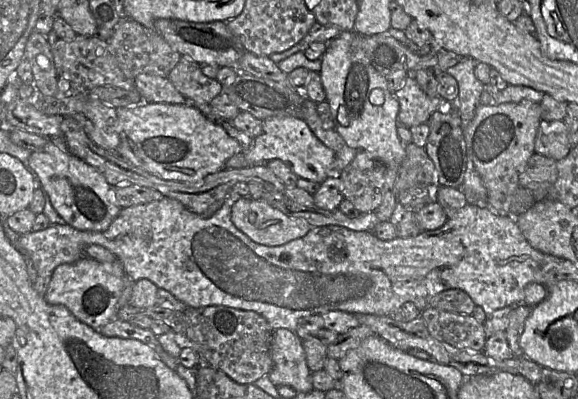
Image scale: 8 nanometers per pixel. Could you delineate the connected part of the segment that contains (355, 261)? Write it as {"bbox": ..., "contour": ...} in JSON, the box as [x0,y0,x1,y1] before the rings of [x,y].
{"bbox":[17,192,561,333],"contour":[[[44,192],[44,200],[45,206],[43,213],[49,219],[50,225],[44,230],[31,231],[24,235],[20,235],[19,245],[17,247],[28,259],[31,260],[39,275],[52,276],[52,273],[57,266],[78,261],[85,256],[85,248],[88,245],[97,244],[105,247],[116,256],[116,258],[122,263],[126,275],[134,282],[140,279],[148,279],[158,288],[169,291],[185,306],[196,309],[202,309],[211,305],[223,305],[241,310],[254,311],[267,320],[273,331],[279,328],[285,328],[296,333],[296,328],[298,327],[298,322],[301,318],[314,314],[323,315],[334,310],[345,311],[353,314],[374,314],[378,316],[387,316],[399,310],[406,302],[411,302],[422,312],[428,308],[429,301],[434,296],[449,289],[460,289],[466,292],[476,306],[483,308],[487,318],[498,309],[523,303],[525,287],[529,283],[545,284],[546,274],[561,260],[555,256],[545,254],[534,249],[522,234],[513,216],[497,214],[488,206],[468,203],[452,217],[450,217],[442,227],[435,230],[422,231],[420,234],[413,237],[396,237],[390,241],[384,241],[378,239],[373,233],[371,233],[371,231],[353,231],[341,226],[323,226],[311,228],[308,234],[304,237],[292,240],[284,245],[266,246],[255,243],[235,227],[231,221],[231,206],[234,203],[231,199],[225,199],[223,205],[210,217],[202,217],[192,212],[178,200],[164,196],[160,200],[122,208],[105,231],[82,231],[73,228],[63,222],[62,218],[53,208],[50,198],[46,192]]]}

